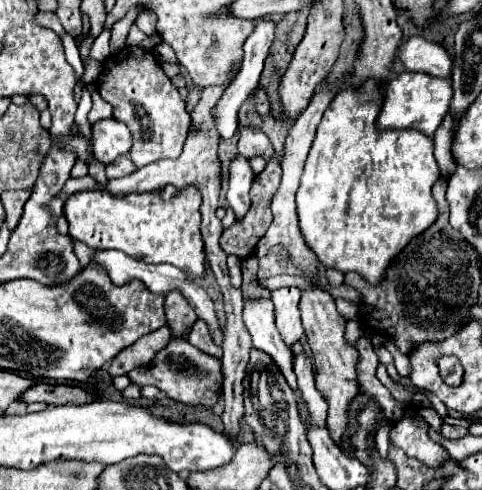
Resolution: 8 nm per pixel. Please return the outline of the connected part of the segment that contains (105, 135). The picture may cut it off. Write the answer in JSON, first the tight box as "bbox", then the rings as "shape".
{"bbox":[92,118,132,164],"shape":[[[108,118],[92,124],[92,152],[98,162],[112,164],[118,156],[128,154],[130,148],[132,134],[118,120]]]}

